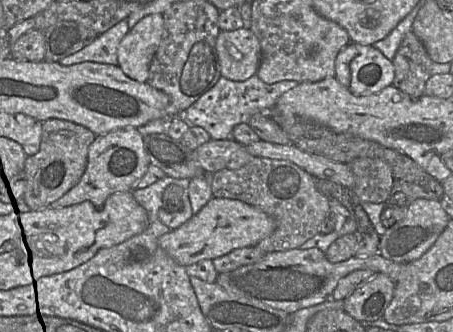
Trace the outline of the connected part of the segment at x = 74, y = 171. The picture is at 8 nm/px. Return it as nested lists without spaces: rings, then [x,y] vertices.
[[[48,119],[42,126],[40,150],[28,156],[25,165],[25,176],[33,183],[30,204],[38,210],[54,208],[54,204],[79,183],[87,167],[89,146],[96,138],[90,129],[68,120]]]

